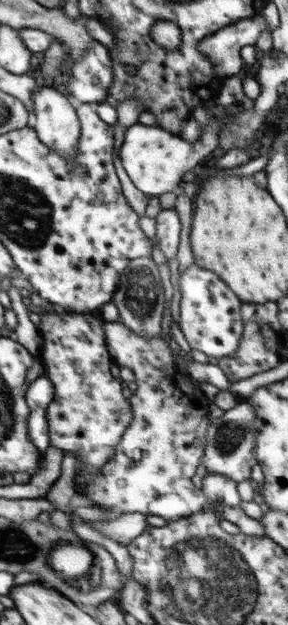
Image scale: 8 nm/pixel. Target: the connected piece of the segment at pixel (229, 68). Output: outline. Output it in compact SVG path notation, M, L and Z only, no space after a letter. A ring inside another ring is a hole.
M262 16L241 20L230 27L221 28L199 43L204 53L215 66L218 80L225 80L243 68L244 62L240 51L244 46L255 45L262 32L266 32L268 22Z

